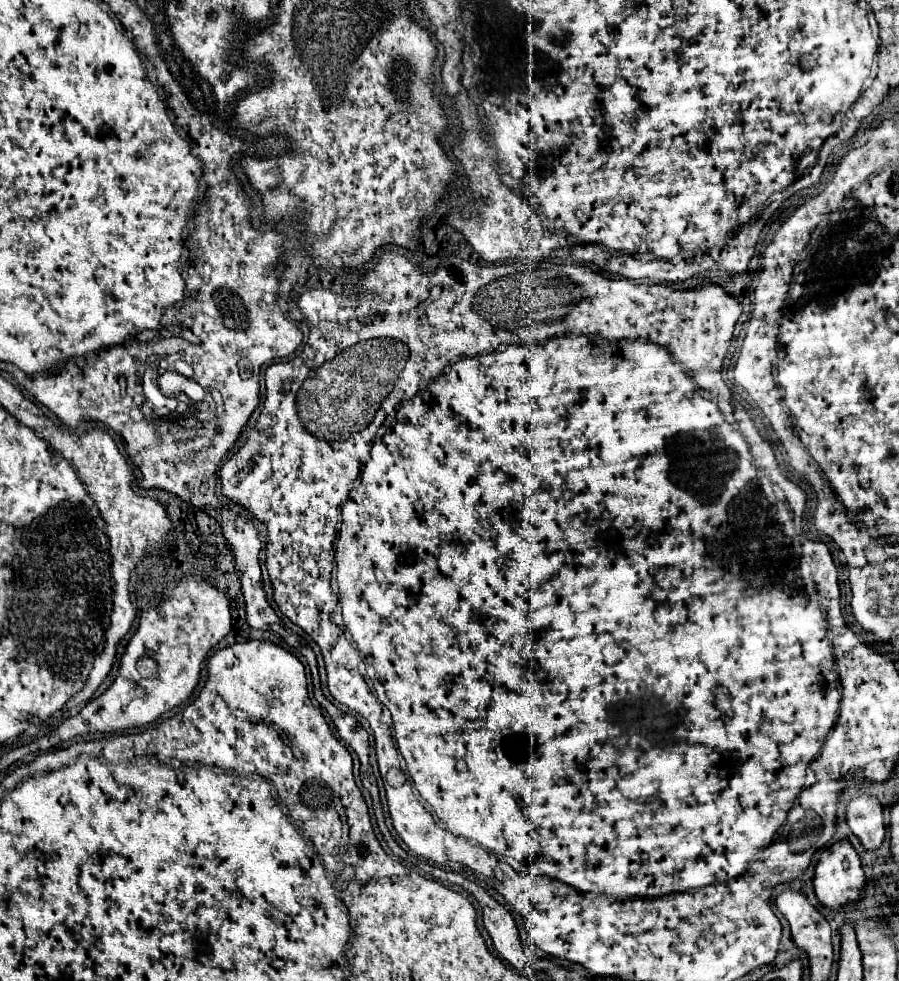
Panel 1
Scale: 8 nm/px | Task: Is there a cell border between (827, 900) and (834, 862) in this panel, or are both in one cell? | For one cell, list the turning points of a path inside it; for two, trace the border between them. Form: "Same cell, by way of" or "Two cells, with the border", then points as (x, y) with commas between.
Same cell, by way of (827, 875)

